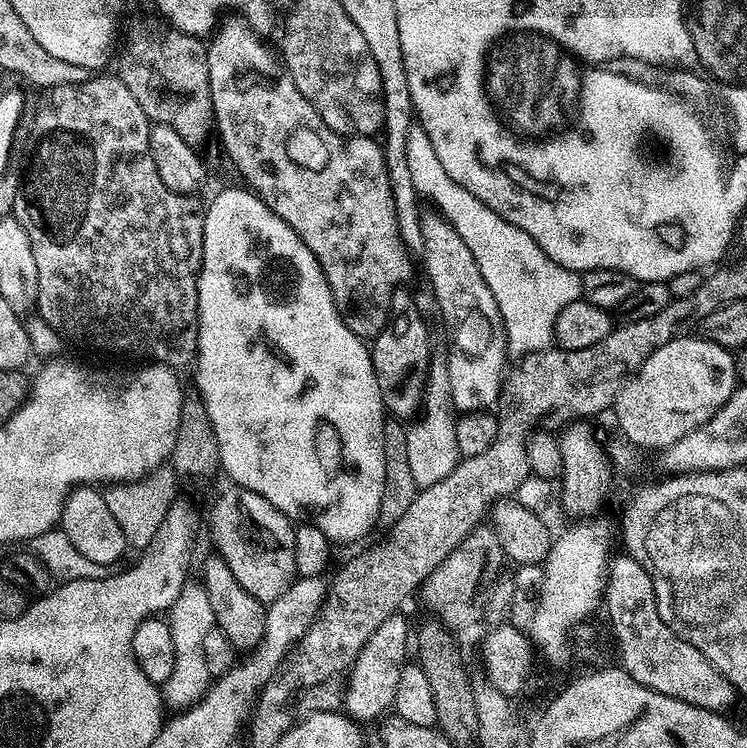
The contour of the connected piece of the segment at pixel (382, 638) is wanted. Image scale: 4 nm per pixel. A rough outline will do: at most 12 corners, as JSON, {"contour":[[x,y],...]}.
{"contour":[[402,616],[386,618],[346,673],[357,722],[392,708],[410,652]]}

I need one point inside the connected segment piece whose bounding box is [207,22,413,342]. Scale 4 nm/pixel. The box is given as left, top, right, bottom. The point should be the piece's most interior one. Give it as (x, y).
(335, 192)

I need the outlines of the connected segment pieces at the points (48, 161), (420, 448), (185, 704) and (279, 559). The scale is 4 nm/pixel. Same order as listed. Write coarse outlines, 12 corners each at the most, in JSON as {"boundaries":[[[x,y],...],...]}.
{"boundaries":[[[119,75],[49,88],[12,215],[69,345],[196,359],[204,214]],[[433,355],[406,434],[417,489],[460,463],[448,361]],[[185,584],[166,619],[171,711],[203,699],[212,680],[203,639],[215,620],[204,586]],[[228,486],[215,551],[267,606],[297,579],[293,521]]]}

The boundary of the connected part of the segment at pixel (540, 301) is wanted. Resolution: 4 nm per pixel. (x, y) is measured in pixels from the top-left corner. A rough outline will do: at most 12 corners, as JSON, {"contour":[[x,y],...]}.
{"contour":[[423,126],[406,134],[421,197],[447,217],[498,302],[508,355],[553,347],[581,273],[438,162]]}

